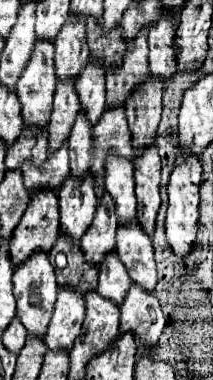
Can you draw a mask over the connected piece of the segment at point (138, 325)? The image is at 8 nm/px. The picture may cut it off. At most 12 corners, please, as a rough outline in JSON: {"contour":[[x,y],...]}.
{"contour":[[130,286],[120,332],[154,348],[166,326],[154,294]]}

